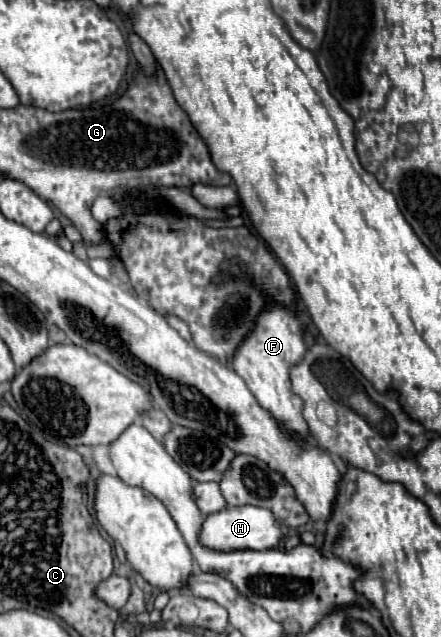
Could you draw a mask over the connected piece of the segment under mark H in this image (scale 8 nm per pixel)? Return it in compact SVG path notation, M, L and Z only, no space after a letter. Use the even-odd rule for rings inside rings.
M243 505L243 507L225 507L223 511L211 513L205 517L199 535L199 543L207 549L229 553L229 551L263 551L263 549L273 549L281 543L283 539L283 529L279 527L277 519L271 515L271 511L253 507L253 505Z

